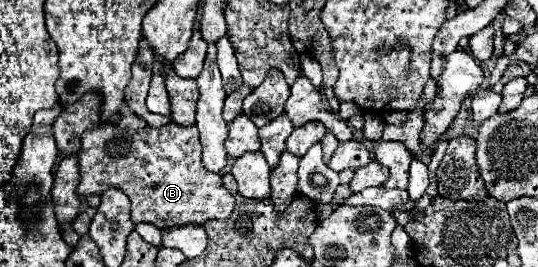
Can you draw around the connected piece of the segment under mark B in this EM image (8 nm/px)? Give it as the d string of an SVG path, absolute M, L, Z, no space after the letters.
M173 122L151 128L145 126L137 132L119 130L115 124L101 124L87 132L87 140L83 140L79 150L79 164L81 164L81 182L77 186L77 194L103 194L107 188L123 190L131 200L131 220L135 224L147 222L159 230L169 230L183 224L205 224L209 220L227 220L233 212L235 200L225 190L221 176L205 170L201 162L201 144L199 132L195 126L181 128Z

